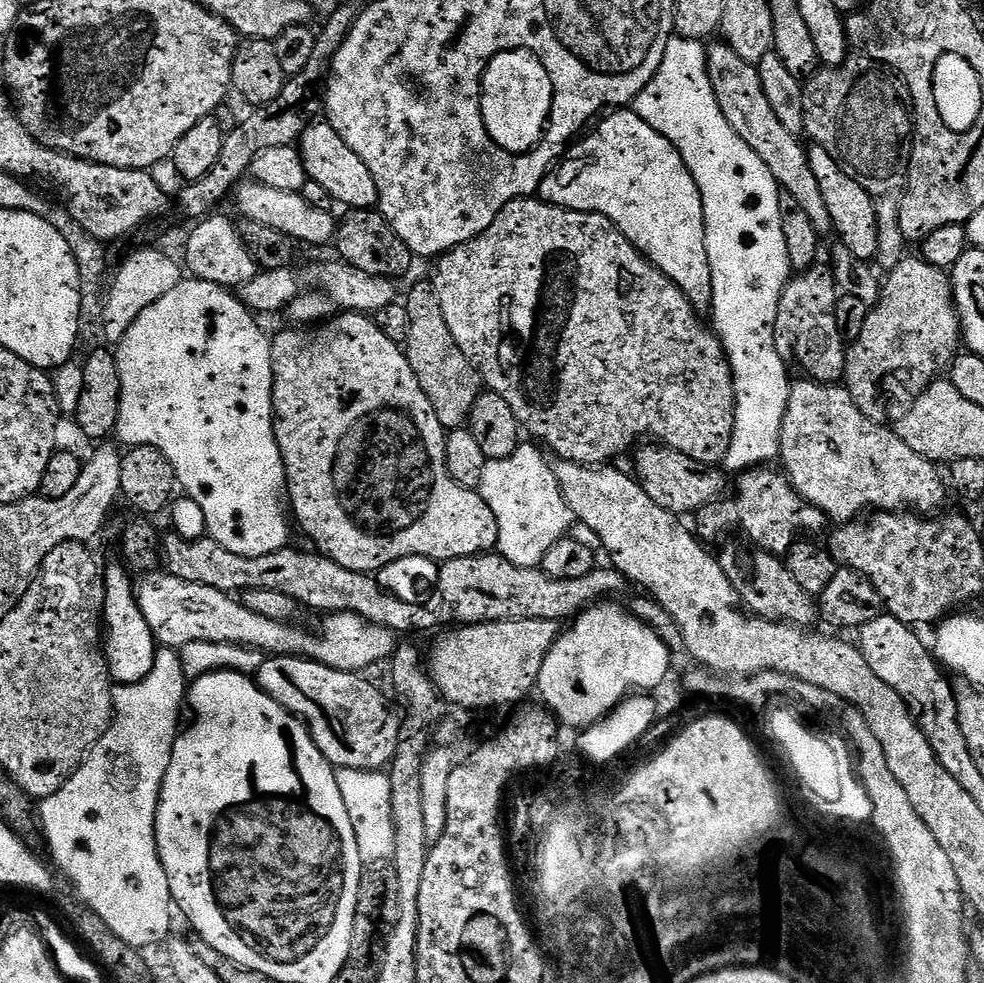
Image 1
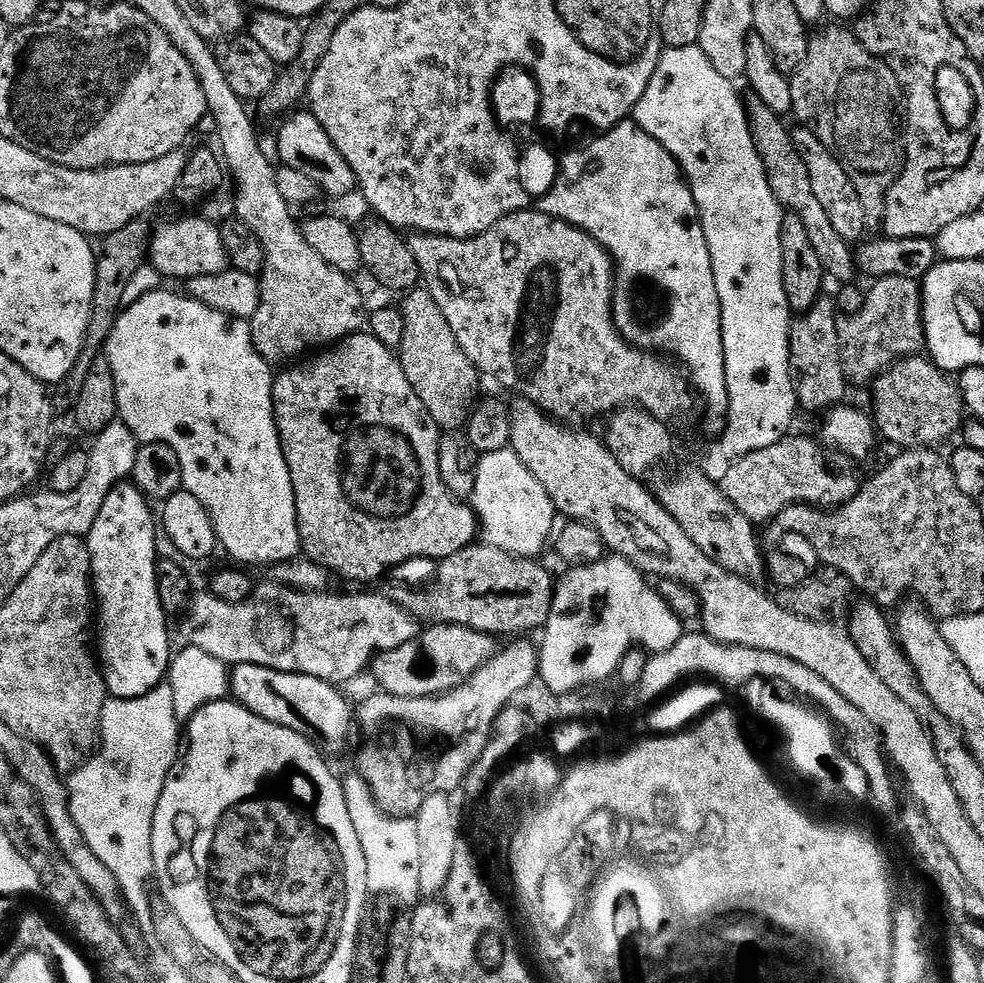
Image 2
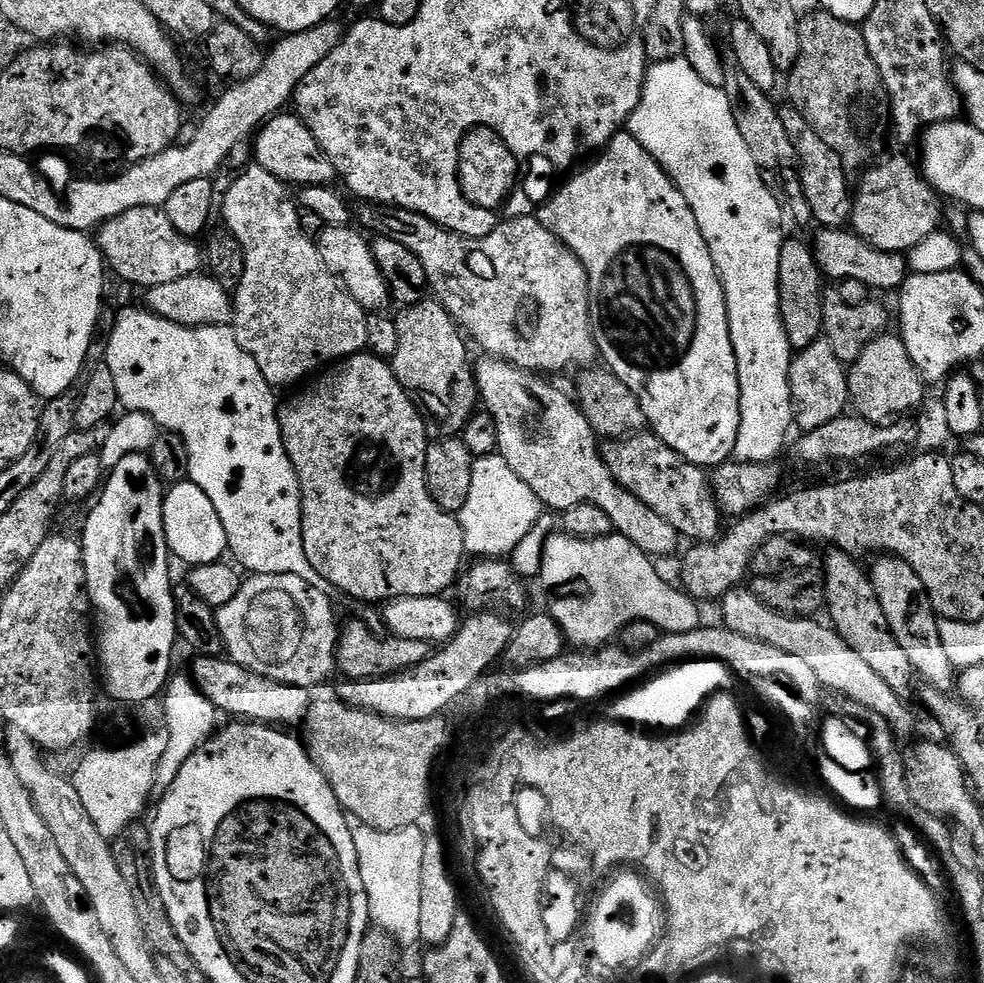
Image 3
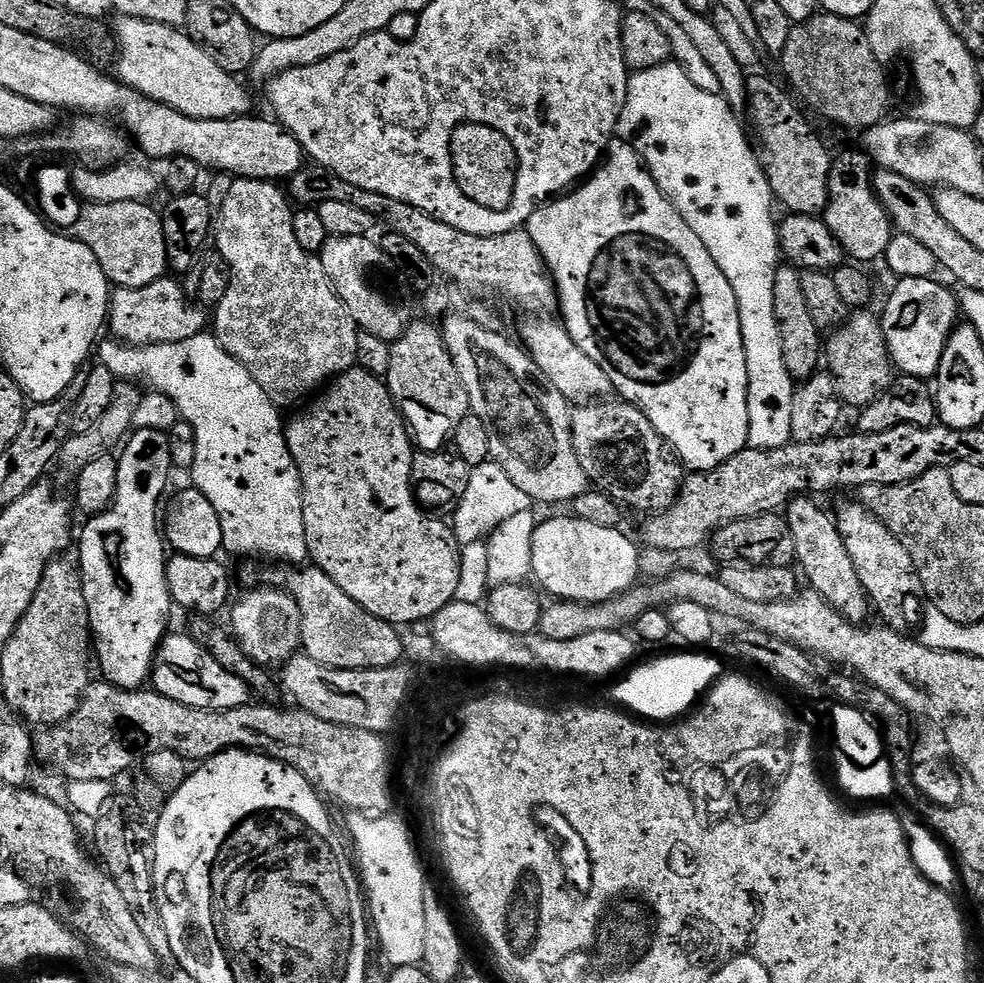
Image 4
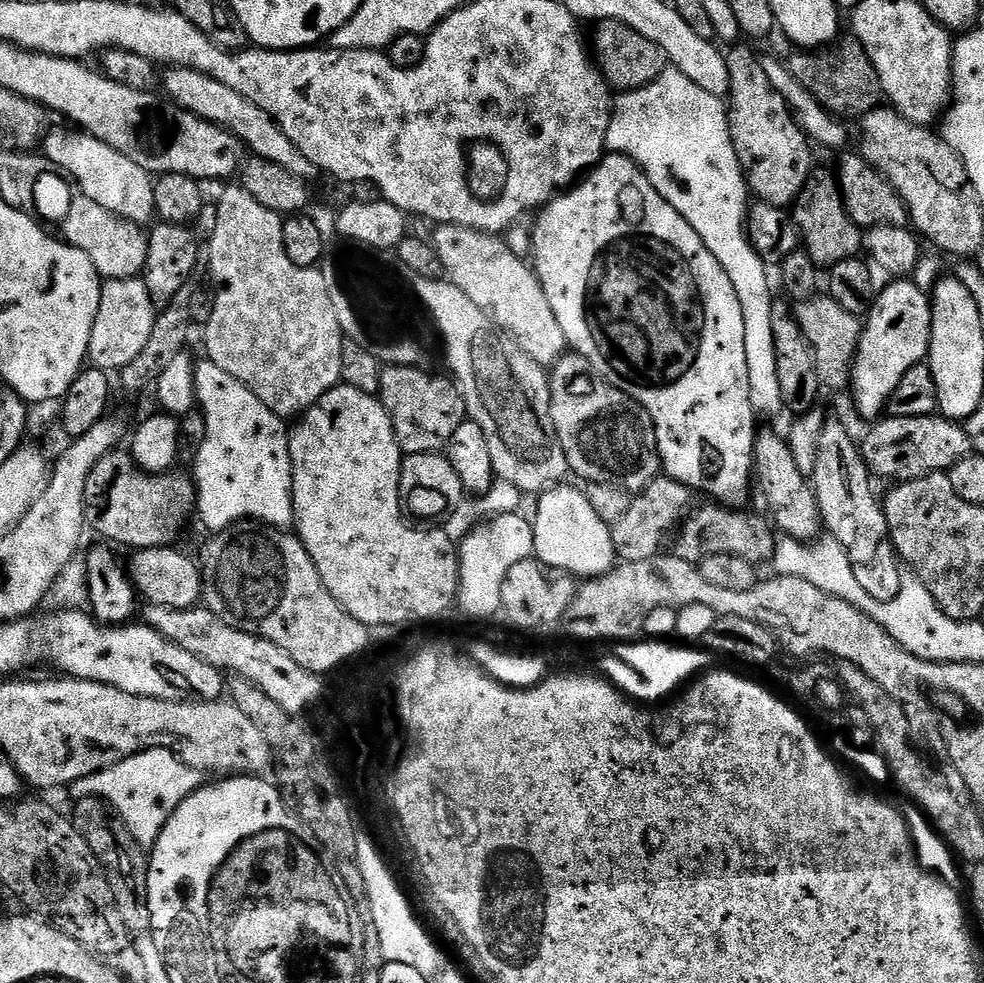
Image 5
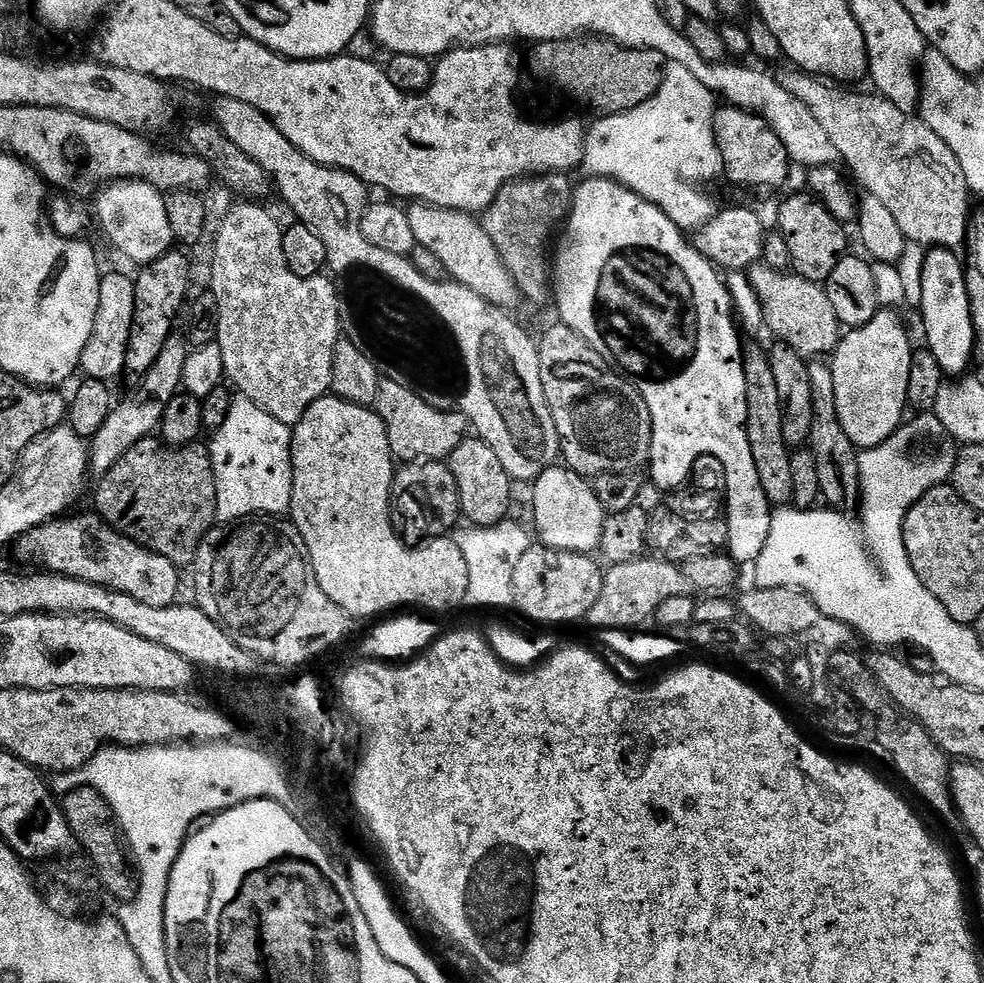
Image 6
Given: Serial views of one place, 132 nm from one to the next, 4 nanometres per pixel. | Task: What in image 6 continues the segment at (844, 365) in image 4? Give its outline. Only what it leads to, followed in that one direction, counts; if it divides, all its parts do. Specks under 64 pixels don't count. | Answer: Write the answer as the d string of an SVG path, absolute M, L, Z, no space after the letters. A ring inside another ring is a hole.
M763 262L752 265L746 275L758 302L762 306L764 328L776 335L781 344L788 344L805 358L824 358L840 344L842 325L834 306L830 306L827 291L821 285L788 272L779 272Z

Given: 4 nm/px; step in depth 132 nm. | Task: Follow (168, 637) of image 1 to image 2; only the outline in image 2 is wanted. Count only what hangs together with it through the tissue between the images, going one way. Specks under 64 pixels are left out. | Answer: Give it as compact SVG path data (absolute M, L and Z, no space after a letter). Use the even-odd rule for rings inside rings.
M271 582L259 585L249 600L237 604L222 602L211 594L197 595L182 620L185 641L229 666L270 666L270 670L306 674L345 686L355 676L365 675L377 652L398 650L422 631L416 617L387 595L332 595L299 592Z

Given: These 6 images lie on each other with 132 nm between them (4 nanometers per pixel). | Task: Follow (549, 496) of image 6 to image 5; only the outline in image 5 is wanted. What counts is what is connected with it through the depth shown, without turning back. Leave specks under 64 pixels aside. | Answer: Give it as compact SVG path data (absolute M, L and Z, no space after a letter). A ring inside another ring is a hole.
M557 486L539 497L540 505L534 515L535 559L546 566L560 568L577 578L604 576L617 563L618 557L612 541L612 529L590 506L587 495L576 488Z

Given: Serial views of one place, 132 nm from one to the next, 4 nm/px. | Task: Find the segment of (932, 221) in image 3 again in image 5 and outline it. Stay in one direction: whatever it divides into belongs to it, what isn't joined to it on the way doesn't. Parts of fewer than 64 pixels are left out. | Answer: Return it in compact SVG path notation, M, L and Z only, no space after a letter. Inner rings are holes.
M817 167L806 186L800 191L794 207L792 218L800 231L803 251L821 270L831 270L843 260L851 260L861 255L864 248L865 233L850 218L842 202L840 185L836 183L836 174L831 167Z

